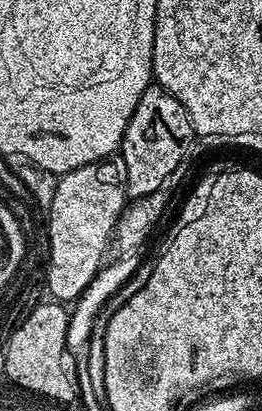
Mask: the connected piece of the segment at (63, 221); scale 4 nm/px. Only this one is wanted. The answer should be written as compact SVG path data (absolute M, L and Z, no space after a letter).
M121 155L85 163L85 167L77 167L59 177L53 203L45 213L45 242L51 249L45 289L55 296L52 298L56 302L74 303L89 287L108 256L115 224L128 200L125 159Z

